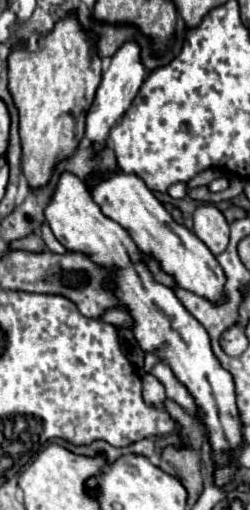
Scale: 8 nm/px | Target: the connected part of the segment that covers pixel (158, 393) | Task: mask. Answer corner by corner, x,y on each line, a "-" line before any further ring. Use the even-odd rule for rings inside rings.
146,374
142,378
142,386
144,386
144,402
150,404
150,406
162,408
164,406
164,400
166,400
164,386
152,374

